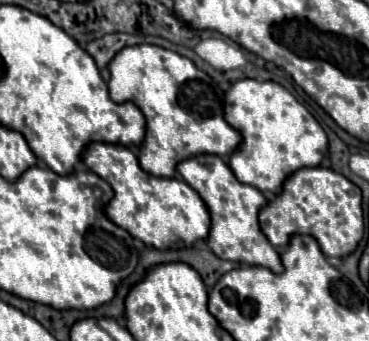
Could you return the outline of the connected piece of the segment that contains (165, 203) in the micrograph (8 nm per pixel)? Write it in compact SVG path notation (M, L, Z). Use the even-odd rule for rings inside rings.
M92 142L84 148L82 162L100 178L104 178L114 190L112 200L104 208L106 218L130 232L134 238L142 240L144 244L160 250L184 248L192 246L194 240L208 236L208 208L198 192L190 188L182 178L150 176L140 168L136 154L120 144Z

